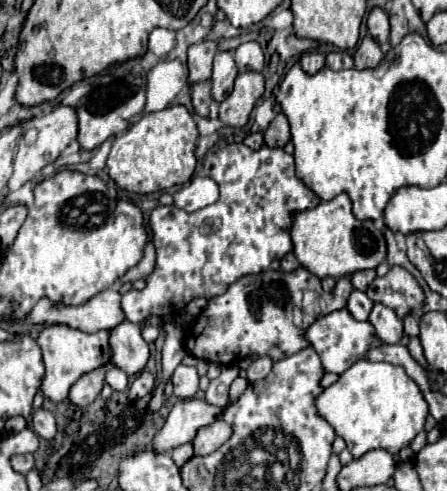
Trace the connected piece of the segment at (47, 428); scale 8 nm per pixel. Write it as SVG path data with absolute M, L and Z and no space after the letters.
M36 409L34 411L34 417L31 419L31 426L36 433L40 435L42 439L50 441L54 435L56 435L56 421L54 421L54 415L46 409Z

